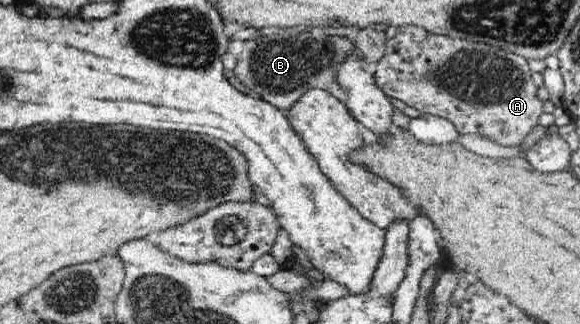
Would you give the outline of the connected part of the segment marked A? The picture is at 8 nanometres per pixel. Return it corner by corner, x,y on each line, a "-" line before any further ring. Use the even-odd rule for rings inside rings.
405,25
399,27
395,36
389,38
387,42
387,53
383,62
377,66
377,83
385,89
385,93
390,97
399,98
399,100
405,101
408,105
415,107
420,112
426,112
434,114
435,116
445,117
457,126
460,134
476,133
482,136
487,136
491,140
499,142
505,146
520,145
527,140
527,136
533,132
535,126
539,126
541,122
541,116
545,114
545,102
543,97
539,95
539,84
535,82
535,72
529,64
527,56
521,56
508,51
500,50
496,47
491,47
482,43
472,42
469,40
463,40
461,38
449,37
441,34
435,34
428,31
423,27
416,27
415,25

